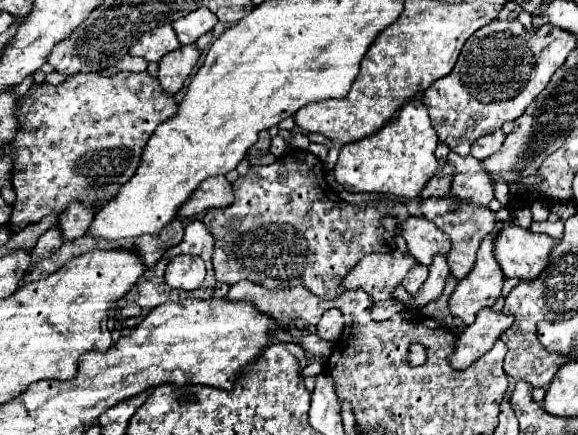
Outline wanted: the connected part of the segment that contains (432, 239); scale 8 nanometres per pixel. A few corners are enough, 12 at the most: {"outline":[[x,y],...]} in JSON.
{"outline":[[407,217],[399,233],[421,265],[449,253],[449,237],[423,217]]}

